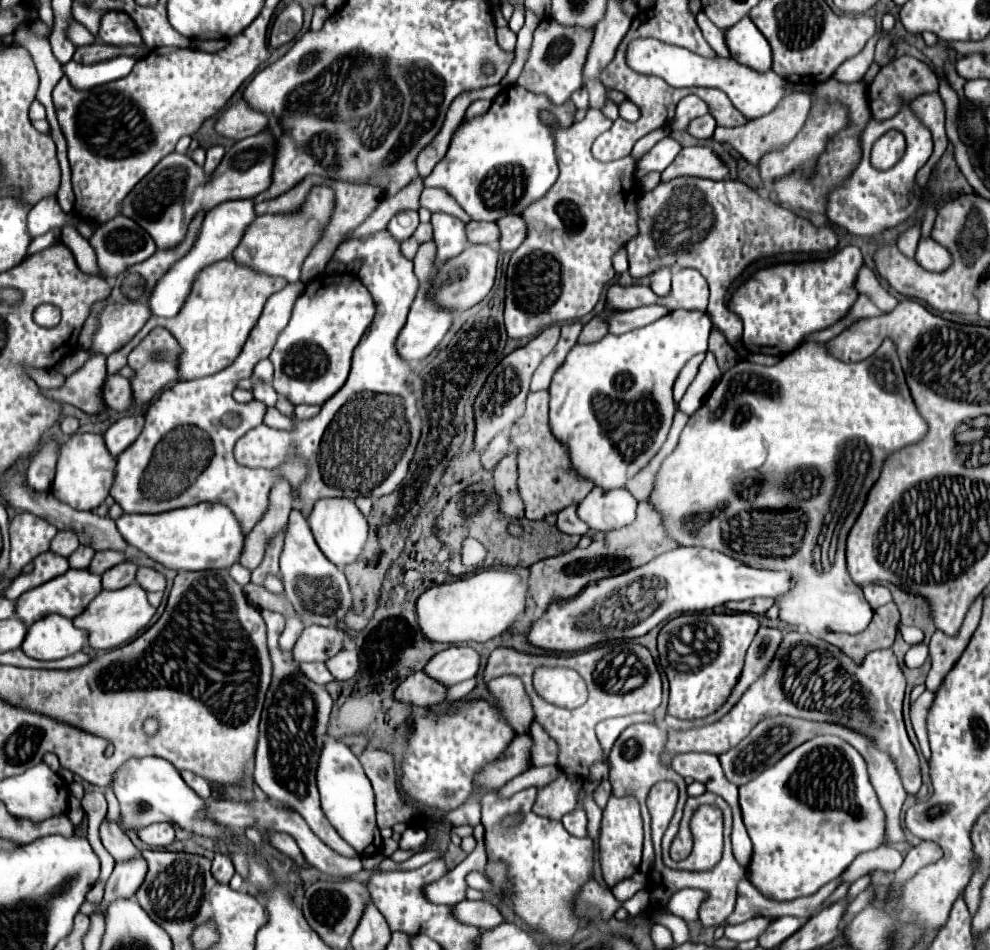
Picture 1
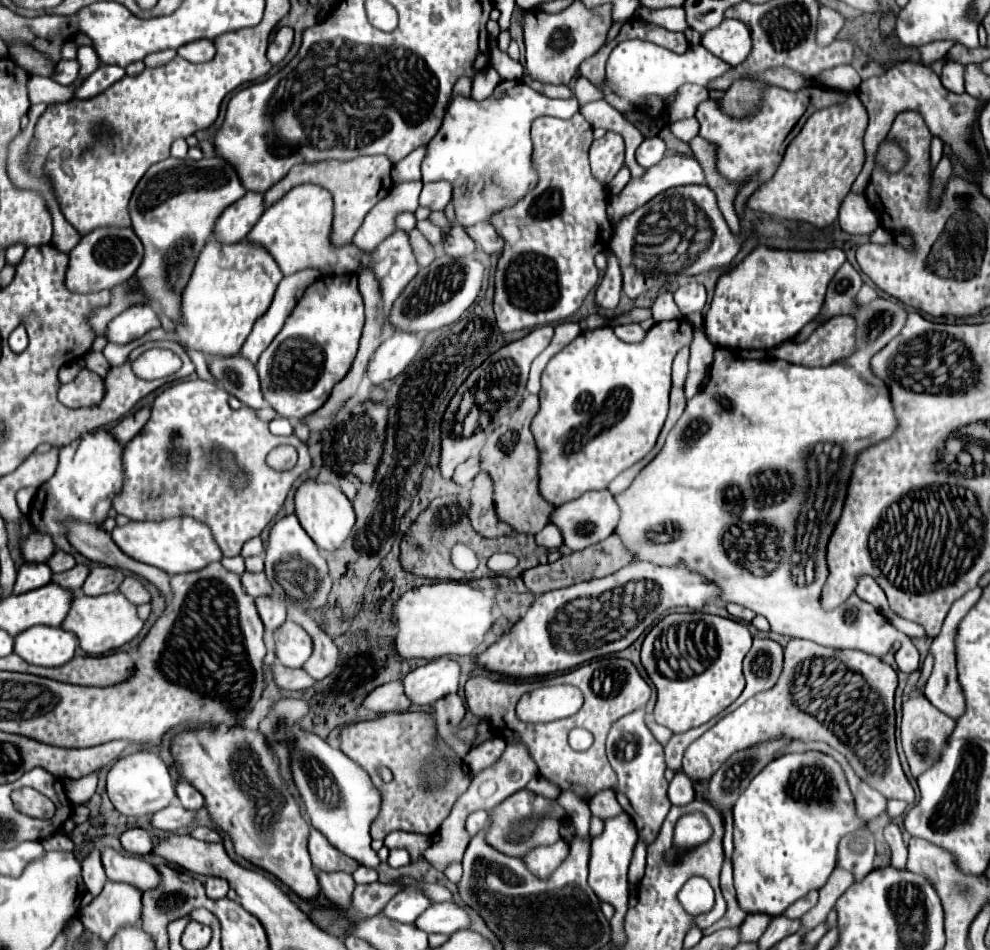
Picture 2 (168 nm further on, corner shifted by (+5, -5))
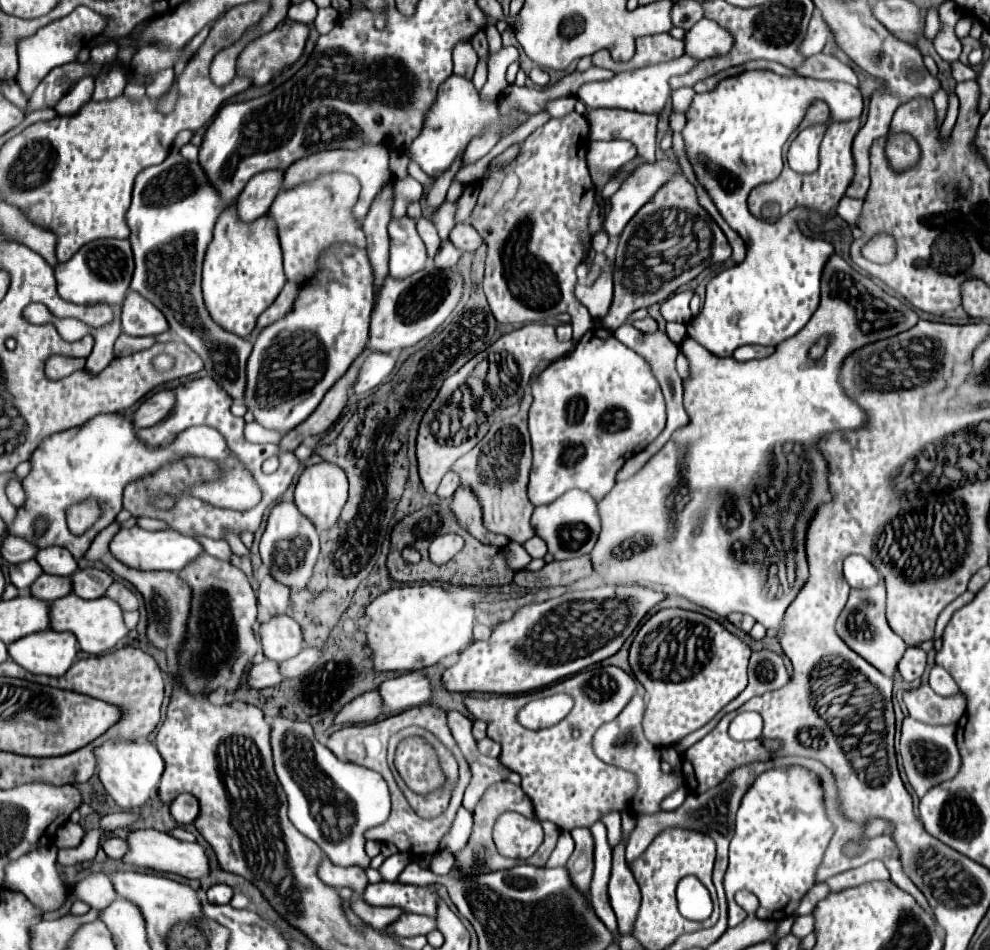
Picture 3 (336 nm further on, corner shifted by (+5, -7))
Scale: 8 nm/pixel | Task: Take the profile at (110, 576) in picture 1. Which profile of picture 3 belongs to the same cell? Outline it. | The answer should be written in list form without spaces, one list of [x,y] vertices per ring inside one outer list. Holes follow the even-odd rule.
[[[95,567],[79,569],[71,577],[73,593],[79,595],[81,599],[97,599],[97,597],[103,597],[105,591],[107,591],[107,587],[111,583],[113,583],[113,577],[109,573],[105,573],[105,571],[95,569]]]

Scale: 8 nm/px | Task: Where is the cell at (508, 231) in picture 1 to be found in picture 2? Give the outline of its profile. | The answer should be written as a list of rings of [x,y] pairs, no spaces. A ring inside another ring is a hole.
[[[489,223],[473,225],[473,227],[467,229],[467,233],[469,233],[469,237],[473,237],[473,239],[477,241],[477,245],[479,245],[485,253],[489,253],[489,255],[493,255],[493,253],[501,255],[501,253],[503,253],[503,245],[505,245],[505,243],[503,243],[501,235],[495,231],[493,225],[489,225]]]

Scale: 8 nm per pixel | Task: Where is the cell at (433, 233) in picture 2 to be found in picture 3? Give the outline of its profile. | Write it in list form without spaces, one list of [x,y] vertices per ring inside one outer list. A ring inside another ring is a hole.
[[[445,201],[445,203],[437,209],[437,213],[435,213],[435,217],[433,217],[433,223],[437,225],[437,231],[439,231],[439,235],[441,235],[443,241],[449,237],[451,227],[457,223],[457,221],[455,221],[455,211],[457,211],[457,203],[447,203],[447,201]]]

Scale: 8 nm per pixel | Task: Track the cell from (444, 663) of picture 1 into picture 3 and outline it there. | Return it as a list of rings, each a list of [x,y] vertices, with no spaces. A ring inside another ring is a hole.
[[[413,671],[383,681],[377,693],[381,695],[381,711],[391,715],[427,703],[431,697],[431,685],[421,671]]]

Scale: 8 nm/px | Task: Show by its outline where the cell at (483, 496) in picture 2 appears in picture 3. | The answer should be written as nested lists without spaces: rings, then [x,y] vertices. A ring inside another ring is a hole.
[[[459,487],[453,493],[451,511],[453,511],[459,527],[463,527],[469,535],[479,539],[481,543],[493,545],[493,547],[505,547],[509,543],[509,539],[505,539],[505,535],[485,531],[483,521],[481,521],[481,505],[477,503],[475,495],[467,487]]]

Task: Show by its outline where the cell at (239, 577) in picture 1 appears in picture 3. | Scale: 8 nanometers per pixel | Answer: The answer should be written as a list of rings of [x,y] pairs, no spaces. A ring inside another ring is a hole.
[[[197,535],[195,539],[203,545],[203,549],[205,549],[209,555],[213,555],[213,557],[217,557],[217,559],[223,559],[223,561],[229,561],[231,549],[229,549],[229,545],[227,545],[225,541],[211,539],[211,537],[203,537],[203,535]]]

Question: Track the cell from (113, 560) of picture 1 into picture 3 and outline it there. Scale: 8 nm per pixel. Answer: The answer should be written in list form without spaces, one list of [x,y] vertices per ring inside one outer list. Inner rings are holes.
[[[39,575],[31,585],[31,595],[37,599],[43,599],[47,603],[61,599],[71,593],[71,579],[69,577],[57,577],[57,575]]]

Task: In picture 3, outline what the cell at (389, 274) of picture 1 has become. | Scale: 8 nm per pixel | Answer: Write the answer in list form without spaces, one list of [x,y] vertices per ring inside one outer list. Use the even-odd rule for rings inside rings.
[[[407,215],[399,217],[399,219],[391,219],[389,239],[391,239],[389,273],[395,279],[409,277],[427,265],[425,243],[421,241],[421,237],[415,229],[415,219],[411,219]]]

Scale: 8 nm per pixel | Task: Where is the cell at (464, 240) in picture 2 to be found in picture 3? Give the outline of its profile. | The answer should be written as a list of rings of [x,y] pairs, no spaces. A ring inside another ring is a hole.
[[[443,241],[437,255],[433,257],[433,263],[437,269],[451,269],[461,257],[461,251],[457,251],[457,247],[453,247],[451,243]]]

